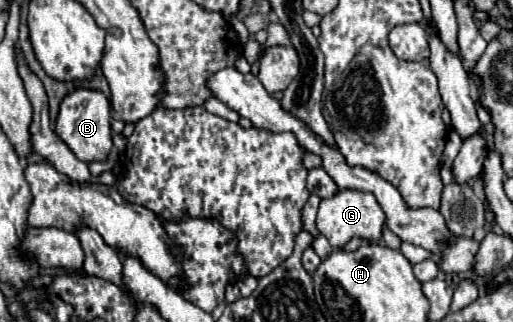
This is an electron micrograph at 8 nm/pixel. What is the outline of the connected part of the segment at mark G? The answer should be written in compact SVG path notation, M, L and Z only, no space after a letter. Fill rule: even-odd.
M345 188L345 190L339 190L335 196L321 200L319 204L317 230L329 240L333 248L345 246L353 236L361 236L363 240L369 240L369 242L379 242L383 226L385 226L385 214L381 212L381 206L377 204L371 192Z

